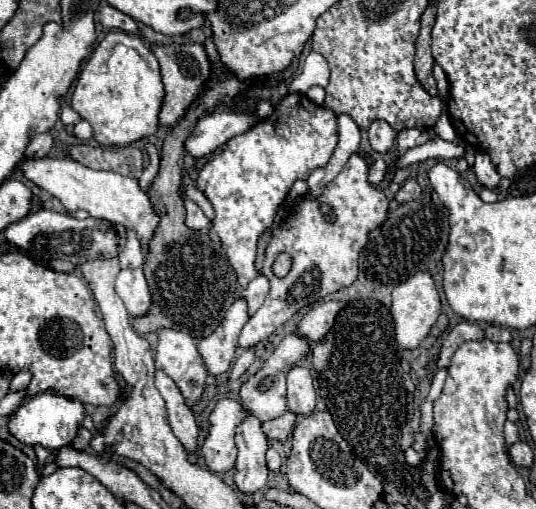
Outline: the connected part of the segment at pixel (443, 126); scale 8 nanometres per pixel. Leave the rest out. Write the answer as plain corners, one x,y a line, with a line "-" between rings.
444,111
444,113
440,115
440,119
436,121
436,125
434,125
434,133
436,133
440,139
444,139
444,141
460,143
460,139
456,137
456,133
454,133
454,127
452,127
452,123
450,123
450,117
448,117
448,113
446,113
446,111

